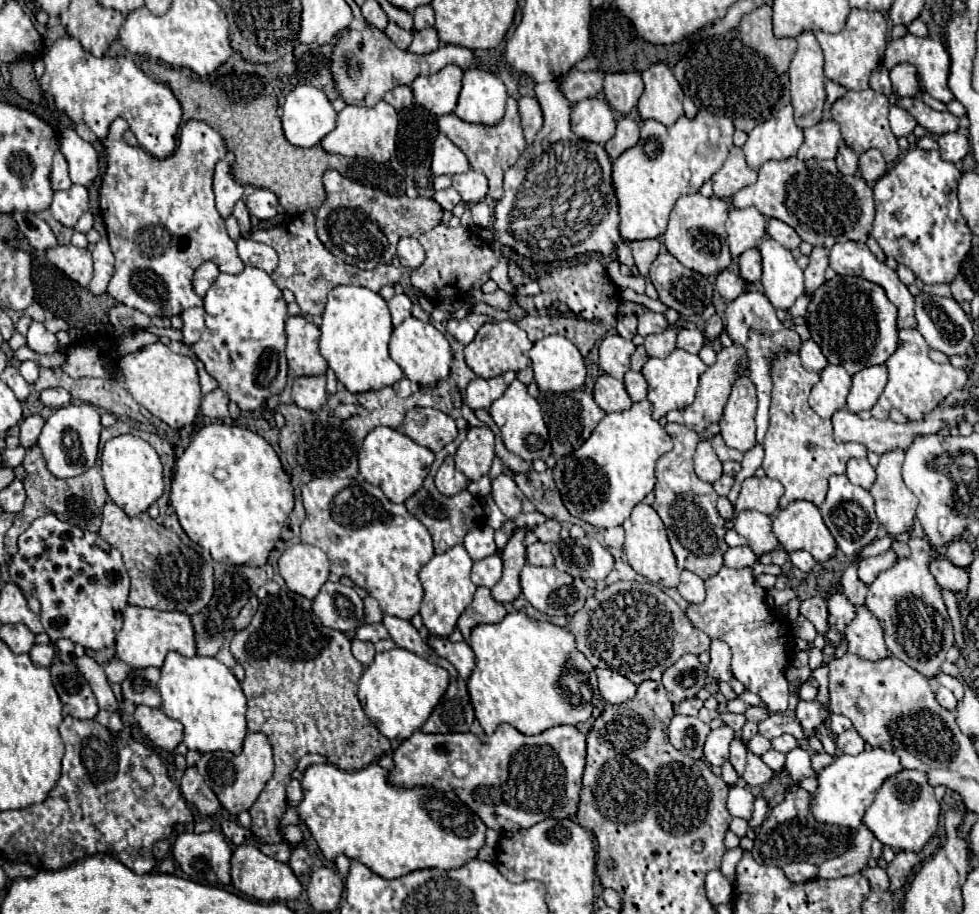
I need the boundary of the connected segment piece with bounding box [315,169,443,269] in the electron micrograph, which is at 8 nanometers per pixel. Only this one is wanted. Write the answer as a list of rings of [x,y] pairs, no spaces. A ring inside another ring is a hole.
[[[333,169],[323,175],[323,185],[327,199],[315,213],[317,235],[333,255],[359,269],[375,269],[377,265],[391,263],[401,237],[421,237],[425,231],[437,227],[443,217],[441,205],[429,197],[391,197],[351,181]]]

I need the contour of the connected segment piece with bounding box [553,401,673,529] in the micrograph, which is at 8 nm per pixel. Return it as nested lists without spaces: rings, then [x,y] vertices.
[[[637,401],[633,403],[631,409],[627,411],[617,411],[617,413],[607,413],[591,433],[591,437],[575,449],[569,457],[561,457],[555,467],[555,483],[557,489],[561,491],[563,505],[567,511],[595,527],[607,529],[607,527],[617,527],[621,525],[629,515],[631,509],[645,499],[647,493],[653,491],[655,487],[655,463],[657,459],[673,449],[673,441],[667,435],[667,431],[651,417],[653,405],[649,401]]]

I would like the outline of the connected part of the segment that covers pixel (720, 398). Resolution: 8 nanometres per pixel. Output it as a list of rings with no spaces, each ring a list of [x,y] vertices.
[[[733,343],[731,347],[723,347],[719,353],[717,353],[717,361],[715,365],[711,365],[699,379],[699,387],[697,387],[697,399],[693,404],[682,410],[670,411],[666,415],[668,422],[683,423],[691,429],[695,429],[696,432],[702,432],[711,423],[719,423],[721,415],[723,415],[723,409],[725,409],[725,403],[729,399],[729,393],[731,393],[731,387],[733,383],[743,375],[741,371],[741,365],[743,363],[749,363],[749,357],[747,357],[747,351],[745,347],[741,347],[739,343]]]

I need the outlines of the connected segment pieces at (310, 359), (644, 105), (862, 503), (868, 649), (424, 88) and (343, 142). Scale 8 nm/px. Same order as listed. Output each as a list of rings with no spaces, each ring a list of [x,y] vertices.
[[[291,315],[285,321],[287,363],[295,375],[323,375],[327,361],[319,353],[321,331],[303,315]]]
[[[665,63],[651,65],[641,73],[645,91],[639,99],[641,119],[655,119],[663,125],[671,125],[683,113],[683,91],[673,71]]]
[[[833,475],[829,479],[829,491],[827,491],[827,499],[821,507],[821,515],[825,525],[829,527],[831,535],[837,541],[837,547],[845,553],[845,555],[857,555],[863,547],[867,547],[869,543],[873,543],[877,539],[879,533],[879,521],[873,509],[873,497],[869,491],[853,485],[847,475]]]
[[[865,605],[857,607],[857,615],[853,617],[853,623],[845,627],[845,639],[847,639],[847,649],[855,653],[857,657],[863,659],[883,659],[889,655],[885,641],[883,641],[883,631],[877,619],[869,615],[869,609]]]
[[[447,65],[435,75],[419,75],[411,89],[415,95],[415,101],[431,111],[433,115],[447,115],[455,111],[457,97],[461,93],[461,81],[463,81],[463,67]]]
[[[381,101],[375,107],[365,105],[347,105],[337,115],[337,127],[325,139],[321,139],[321,147],[329,153],[339,153],[347,157],[367,157],[375,159],[379,163],[389,161],[389,157],[395,153],[395,139],[397,139],[397,111],[393,105]]]

